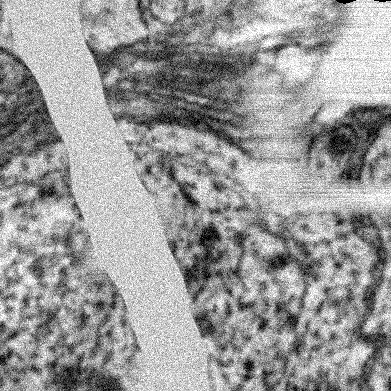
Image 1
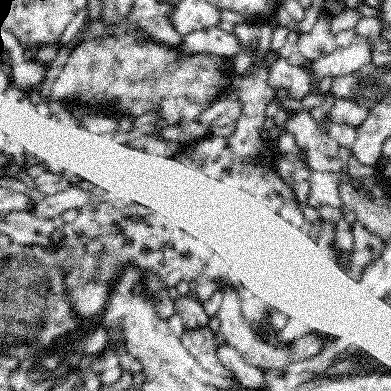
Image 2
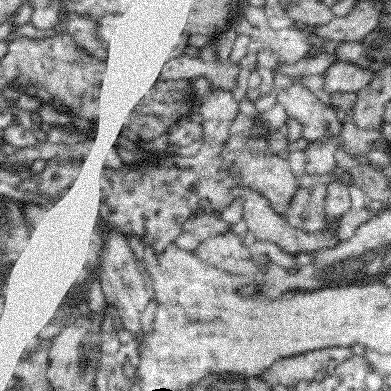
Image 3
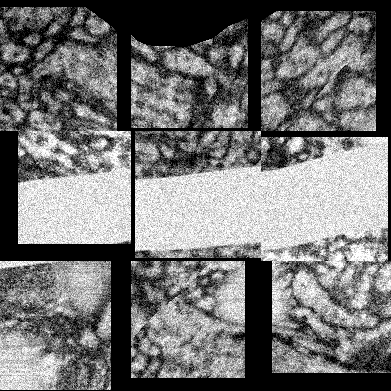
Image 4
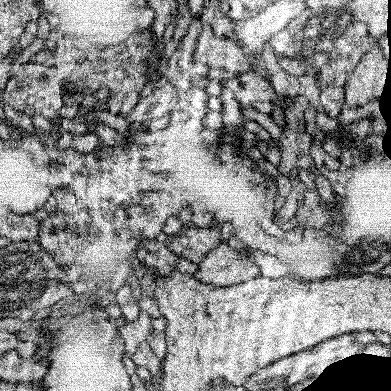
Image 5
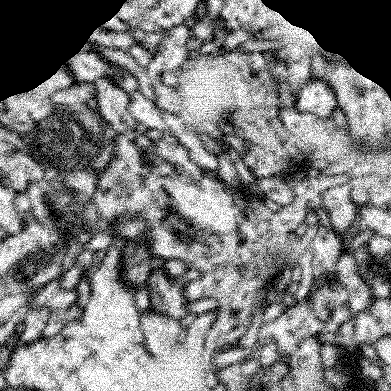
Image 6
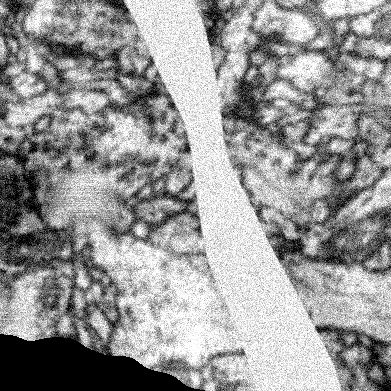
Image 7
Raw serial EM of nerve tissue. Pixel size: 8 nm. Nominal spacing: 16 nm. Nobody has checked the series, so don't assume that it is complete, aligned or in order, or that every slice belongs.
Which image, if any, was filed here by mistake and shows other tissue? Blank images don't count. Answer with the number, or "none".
1

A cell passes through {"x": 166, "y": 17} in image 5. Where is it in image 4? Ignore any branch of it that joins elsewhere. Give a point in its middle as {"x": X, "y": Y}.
{"x": 217, "y": 56}

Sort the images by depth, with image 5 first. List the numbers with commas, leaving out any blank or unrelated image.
5, 6, 7, 2, 4, 3

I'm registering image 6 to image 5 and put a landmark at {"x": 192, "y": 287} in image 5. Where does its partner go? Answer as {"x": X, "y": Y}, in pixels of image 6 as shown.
{"x": 130, "y": 323}

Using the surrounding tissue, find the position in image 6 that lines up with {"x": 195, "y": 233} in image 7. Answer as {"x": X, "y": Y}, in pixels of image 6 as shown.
{"x": 167, "y": 345}

